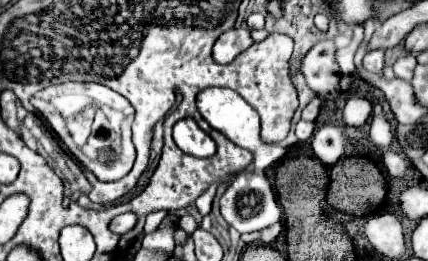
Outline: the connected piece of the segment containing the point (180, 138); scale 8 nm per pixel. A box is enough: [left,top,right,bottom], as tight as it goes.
[174,118,216,158]

